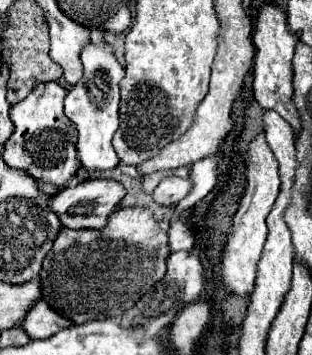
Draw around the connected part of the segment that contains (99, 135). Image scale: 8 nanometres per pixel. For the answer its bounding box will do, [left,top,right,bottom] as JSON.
[64,43,124,171]

